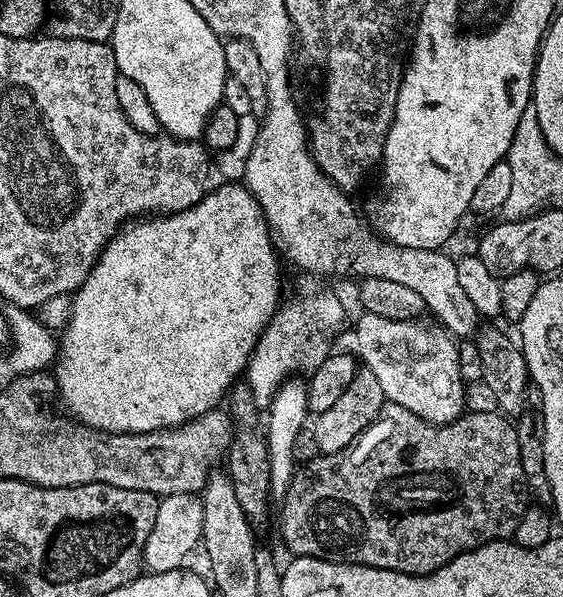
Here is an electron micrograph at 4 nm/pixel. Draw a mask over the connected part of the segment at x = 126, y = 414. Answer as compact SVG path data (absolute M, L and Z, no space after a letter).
M221 182L219 186L208 192L196 206L186 209L185 211L174 211L171 213L156 213L151 217L140 217L135 221L129 222L120 228L112 240L100 250L100 256L96 258L96 263L92 266L91 273L86 277L83 285L75 291L71 296L72 311L69 313L68 323L65 324L62 334L58 339L58 354L54 360L54 372L56 371L56 387L60 390L60 399L64 402L64 407L72 415L80 415L79 422L85 427L91 427L94 431L106 431L110 435L137 435L138 433L146 433L147 431L162 431L170 427L181 427L183 423L189 423L192 419L196 419L199 415L204 415L208 411L215 411L221 406L220 403L225 402L226 396L231 392L234 384L245 374L248 366L248 358L252 356L252 350L256 347L256 342L260 339L260 334L268 328L273 315L276 314L281 306L280 299L280 263L281 256L276 250L276 245L272 241L272 233L268 229L268 223L264 220L262 209L258 205L258 201L248 192L248 188L239 182Z

